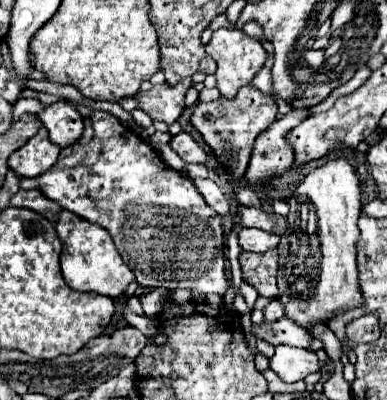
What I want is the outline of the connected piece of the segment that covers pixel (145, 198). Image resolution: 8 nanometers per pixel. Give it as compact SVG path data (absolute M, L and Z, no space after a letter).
M94 111L90 115L90 121L94 137L88 145L74 143L66 147L60 153L56 165L52 165L38 177L24 177L20 187L38 189L48 199L60 203L60 207L110 231L122 259L134 271L136 281L142 287L184 287L190 291L198 291L200 295L218 293L220 297L224 297L230 289L230 279L224 265L226 237L222 217L210 209L210 205L202 199L190 177L164 165L158 153L148 143L144 143L132 129L128 129L116 115L108 111Z

